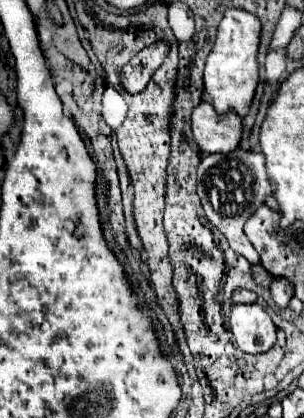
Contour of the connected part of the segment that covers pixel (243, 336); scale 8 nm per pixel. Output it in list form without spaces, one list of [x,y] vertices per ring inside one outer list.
[[[237,304],[231,308],[231,332],[237,346],[247,354],[267,352],[275,344],[275,324],[257,304]]]

